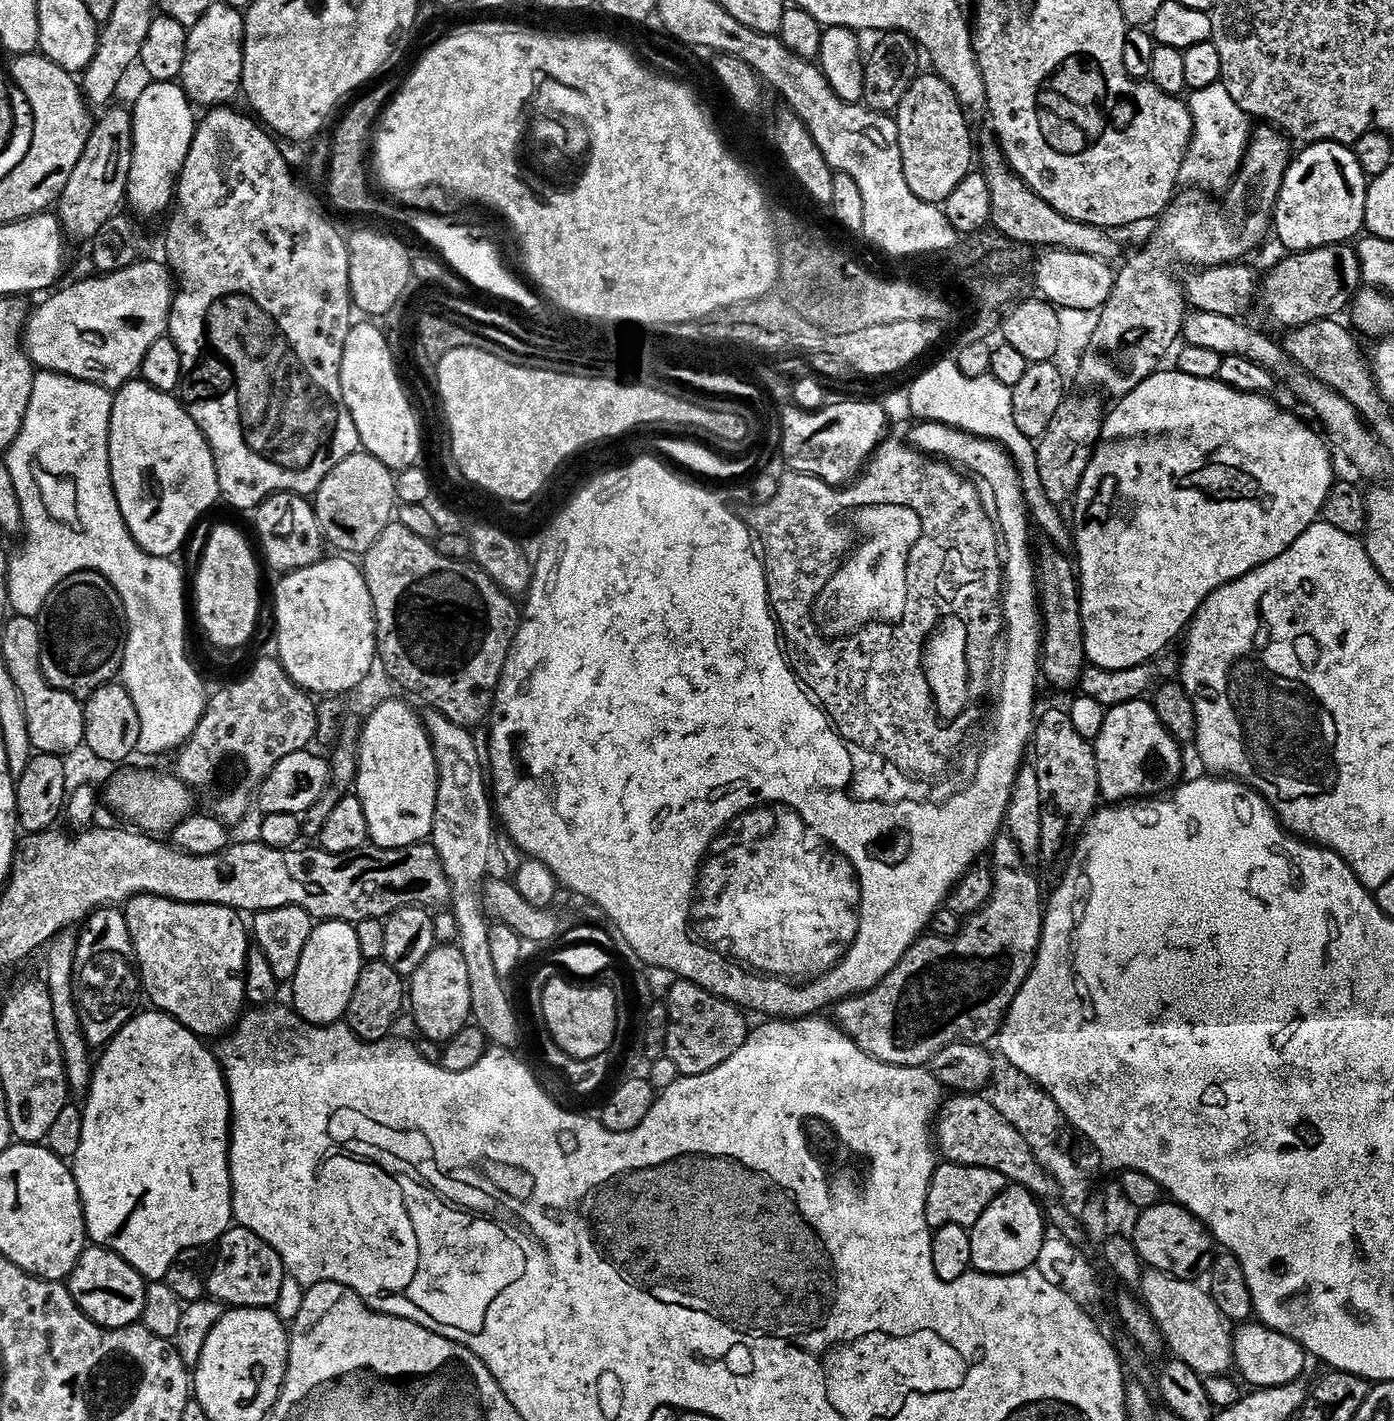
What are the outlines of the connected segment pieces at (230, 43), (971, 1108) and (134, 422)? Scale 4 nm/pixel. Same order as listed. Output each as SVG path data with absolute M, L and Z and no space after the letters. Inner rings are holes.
M214 2L198 18L193 28L188 29L188 41L186 42L186 62L182 66L182 74L179 83L184 93L188 95L193 105L204 107L204 110L211 110L221 106L231 105L232 99L242 92L244 82L244 17L245 13L239 8L230 8L223 2Z
M952 1094L941 1103L940 1111L934 1121L934 1144L939 1155L950 1164L964 1164L968 1168L989 1168L1004 1176L1005 1181L1010 1182L1012 1177L1020 1176L1024 1172L1024 1164L1036 1157L1035 1151L1027 1144L1026 1138L1022 1136L1002 1116L999 1107L992 1104L980 1094Z
M133 378L115 393L110 418L110 474L122 518L137 546L150 556L167 558L176 556L196 519L221 499L212 447L194 418L190 418L187 407L176 398L152 388L143 379Z

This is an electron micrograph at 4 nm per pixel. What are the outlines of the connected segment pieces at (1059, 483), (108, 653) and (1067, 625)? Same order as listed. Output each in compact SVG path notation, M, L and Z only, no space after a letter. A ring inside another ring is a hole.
M1084 394L1082 398L1067 397L1053 422L1050 424L1046 435L1046 442L1037 445L1038 472L1042 480L1046 496L1057 506L1068 503L1075 497L1080 488L1081 480L1089 468L1089 462L1095 455L1095 446L1103 432L1104 409L1102 402L1096 394Z
M95 572L76 573L52 591L46 608L48 625L43 625L40 637L40 669L50 687L77 698L87 698L120 676L126 639L126 624L123 619L120 621L120 600L121 597L108 581Z
M1051 542L1044 543L1034 556L1038 569L1038 587L1044 626L1044 641L1040 643L1040 671L1043 679L1045 681L1048 679L1054 687L1075 689L1086 667L1078 572L1067 551L1057 548Z

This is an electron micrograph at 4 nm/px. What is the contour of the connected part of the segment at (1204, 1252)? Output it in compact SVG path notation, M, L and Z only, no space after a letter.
M1175 1202L1156 1204L1140 1216L1136 1224L1137 1254L1149 1269L1168 1272L1172 1276L1192 1278L1196 1271L1207 1273L1214 1259L1214 1239L1202 1221L1193 1216L1187 1209Z

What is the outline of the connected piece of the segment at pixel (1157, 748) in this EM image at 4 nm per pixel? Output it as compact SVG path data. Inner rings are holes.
M1141 698L1109 708L1103 715L1104 725L1096 736L1096 748L1094 744L1094 760L1098 772L1100 768L1101 794L1120 796L1116 798L1156 798L1171 793L1181 783L1180 775L1184 772L1184 756L1180 753L1182 744L1160 720L1155 707L1147 699Z

